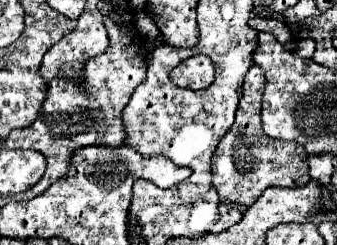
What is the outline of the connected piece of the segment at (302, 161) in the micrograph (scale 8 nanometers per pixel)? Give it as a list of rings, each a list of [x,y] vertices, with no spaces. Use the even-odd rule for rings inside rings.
[[[254,64],[242,84],[242,98],[236,110],[234,126],[222,136],[212,158],[212,182],[220,198],[244,208],[252,206],[268,186],[300,188],[310,182],[306,150],[302,150],[302,146],[298,146],[296,142],[282,142],[264,134],[260,120],[262,90],[264,72]]]

